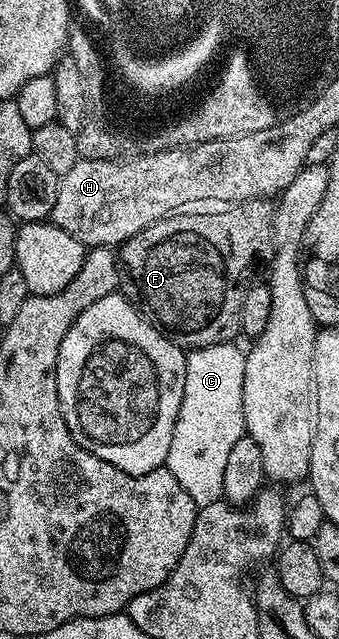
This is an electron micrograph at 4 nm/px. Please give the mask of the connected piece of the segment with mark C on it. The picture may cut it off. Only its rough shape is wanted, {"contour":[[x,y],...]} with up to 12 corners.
{"contour":[[237,344],[186,353],[165,468],[200,507],[223,500],[244,423]]}

